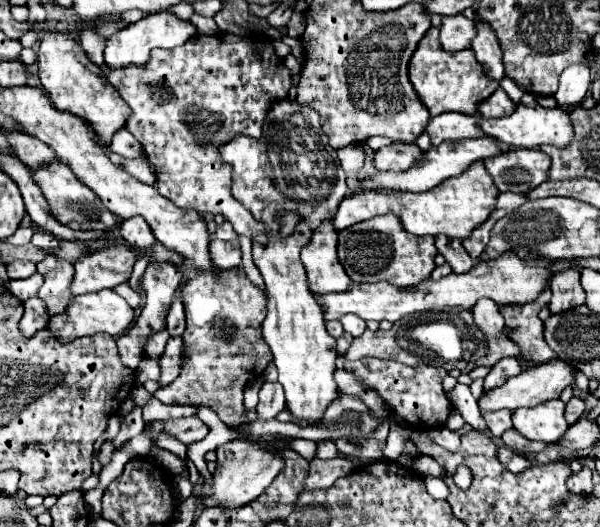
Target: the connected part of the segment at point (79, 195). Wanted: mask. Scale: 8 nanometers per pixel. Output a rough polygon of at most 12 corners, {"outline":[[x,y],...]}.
{"outline":[[52,160],[32,172],[50,214],[72,230],[118,224],[70,168]]}

